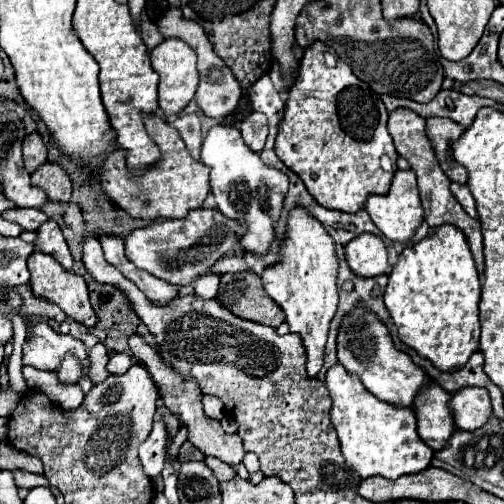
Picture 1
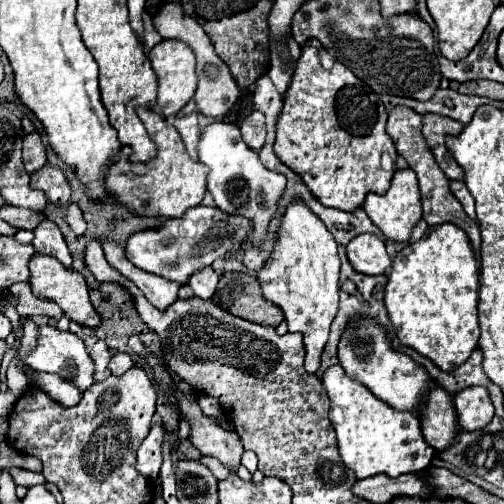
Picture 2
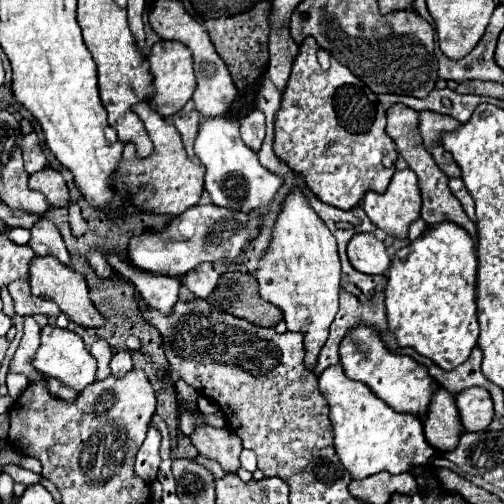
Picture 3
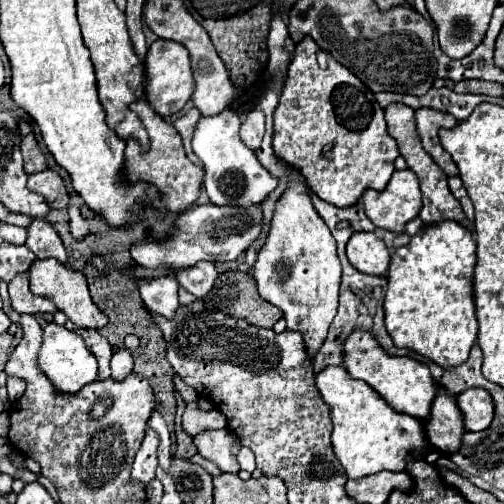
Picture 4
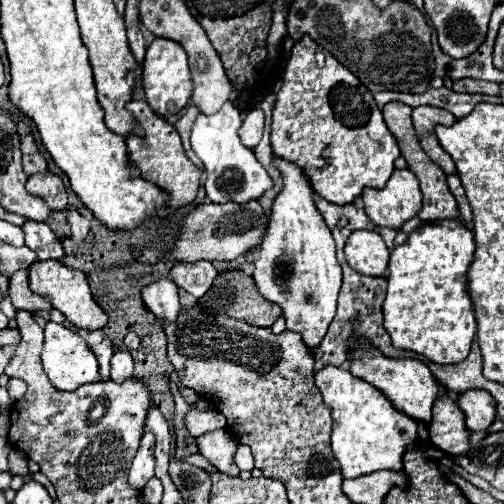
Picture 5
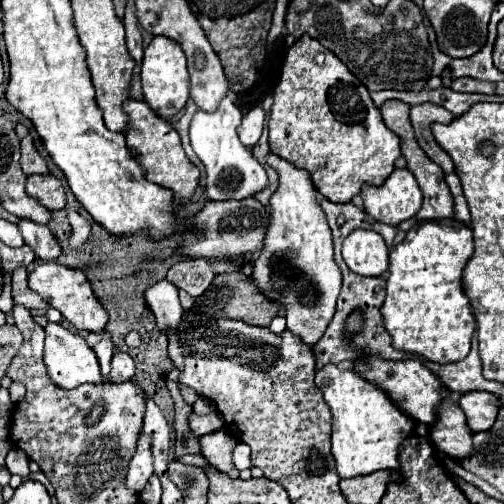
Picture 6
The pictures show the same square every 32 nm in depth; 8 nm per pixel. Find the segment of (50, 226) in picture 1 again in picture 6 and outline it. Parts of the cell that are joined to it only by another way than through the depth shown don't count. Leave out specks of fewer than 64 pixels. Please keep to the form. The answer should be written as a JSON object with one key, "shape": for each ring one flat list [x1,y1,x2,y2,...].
{"shape":[[20,220,16,226,18,226,20,234,24,236,24,242,36,252,38,258,54,260,62,254,60,246,58,246,56,238,52,236,52,232,48,230,48,226,38,226,28,220]]}

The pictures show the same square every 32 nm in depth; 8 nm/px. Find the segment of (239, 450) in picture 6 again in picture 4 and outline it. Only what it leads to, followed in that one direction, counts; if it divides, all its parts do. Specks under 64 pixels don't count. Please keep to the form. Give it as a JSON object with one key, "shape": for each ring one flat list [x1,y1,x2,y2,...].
{"shape":[[244,446,240,448,240,452,238,452,238,464,240,464,242,470,248,470,248,472,252,472,256,468,254,454,252,454,250,448,244,448]]}

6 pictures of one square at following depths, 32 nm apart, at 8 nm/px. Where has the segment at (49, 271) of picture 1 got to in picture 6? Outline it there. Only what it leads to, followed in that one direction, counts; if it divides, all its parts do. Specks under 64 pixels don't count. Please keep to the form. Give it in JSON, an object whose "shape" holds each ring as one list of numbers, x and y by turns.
{"shape":[[50,260,44,264,36,264,28,276,28,282,34,292,38,292,44,300,48,300,48,304,56,308,64,316,64,320,68,320,78,330,88,330,88,332,104,330,108,322,108,314,104,312,104,306,100,304,100,300,96,300,96,294,92,292,92,286,88,284,84,272,60,266,58,262]]}

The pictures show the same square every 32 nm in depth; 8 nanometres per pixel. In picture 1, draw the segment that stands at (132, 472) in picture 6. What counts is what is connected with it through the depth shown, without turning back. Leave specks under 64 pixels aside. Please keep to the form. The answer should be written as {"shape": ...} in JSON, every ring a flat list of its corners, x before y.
{"shape":[[162,420,154,422,154,428,150,432,150,436,140,444,140,464,146,476,156,478,162,472,164,460,166,460,166,440,168,440,168,432]]}

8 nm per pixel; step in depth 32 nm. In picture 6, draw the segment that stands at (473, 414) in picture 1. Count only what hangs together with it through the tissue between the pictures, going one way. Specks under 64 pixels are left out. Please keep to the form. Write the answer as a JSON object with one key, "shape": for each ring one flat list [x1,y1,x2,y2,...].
{"shape":[[466,392,460,398,460,408,468,418,472,432,490,430,500,410,500,398,488,392]]}

